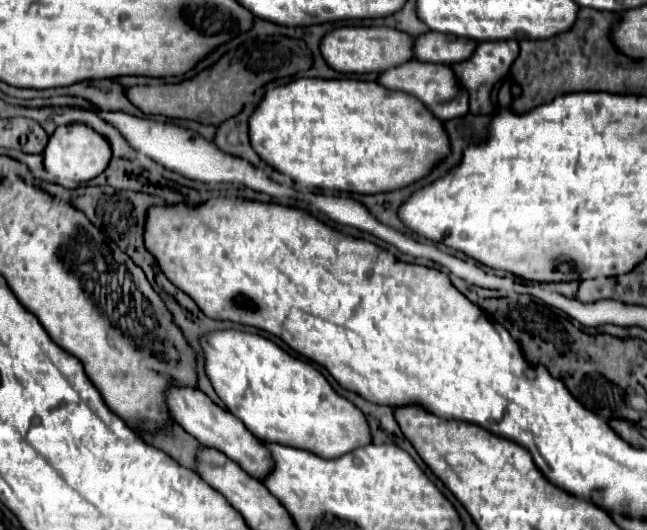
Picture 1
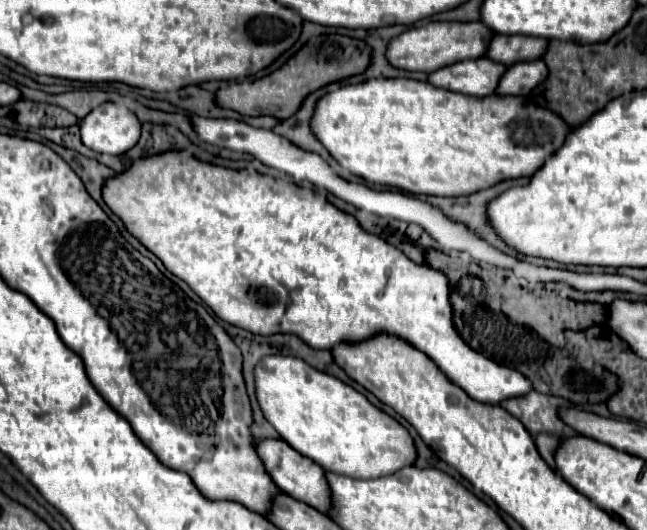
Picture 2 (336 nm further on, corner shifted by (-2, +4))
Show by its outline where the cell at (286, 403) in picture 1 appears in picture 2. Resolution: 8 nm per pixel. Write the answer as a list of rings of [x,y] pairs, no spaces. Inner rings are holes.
[[[262,357],[254,367],[254,383],[266,421],[300,455],[310,457],[322,469],[354,479],[374,479],[390,475],[416,459],[412,437],[396,419],[374,407],[354,387],[310,367],[298,357]]]

